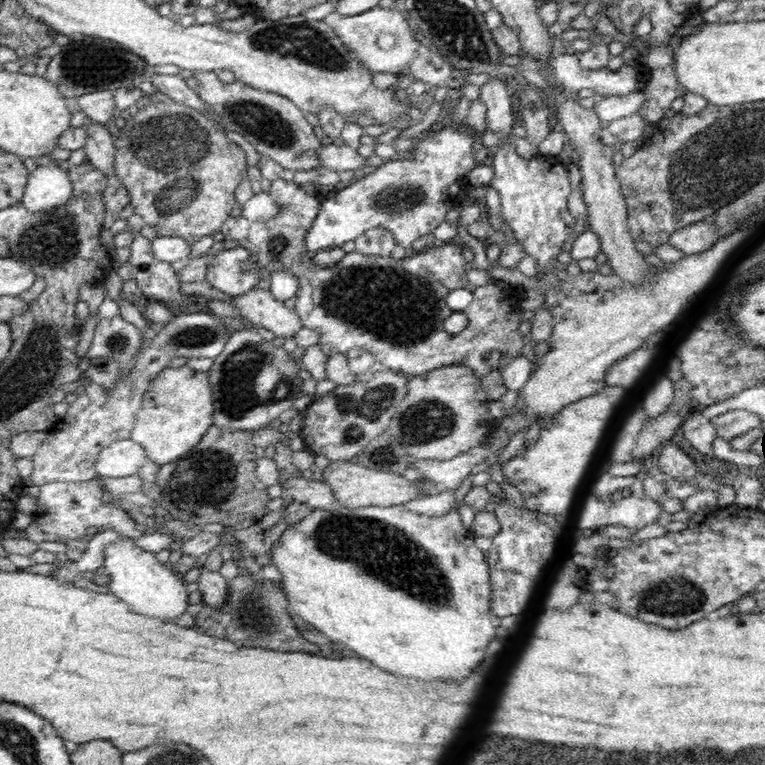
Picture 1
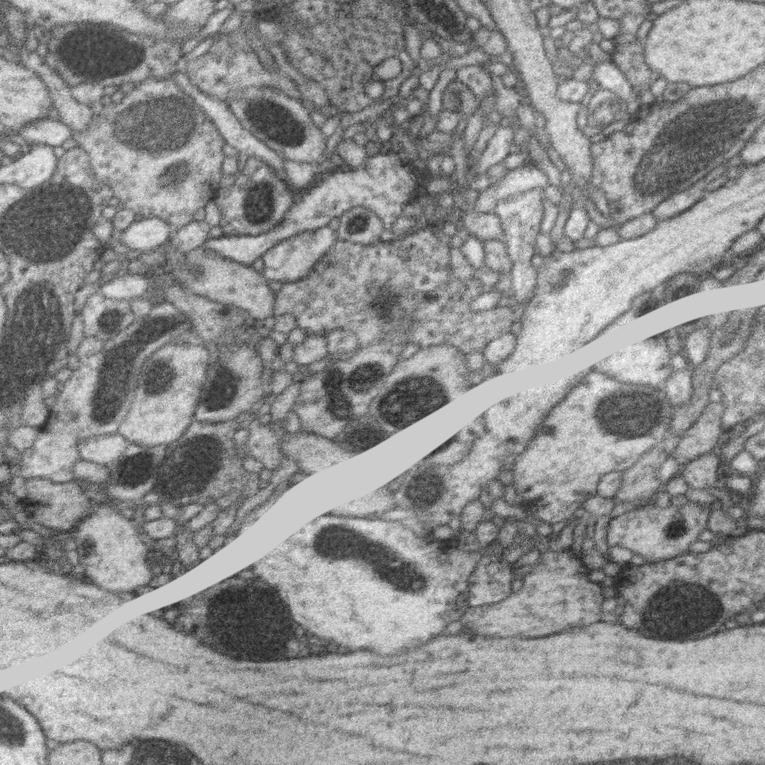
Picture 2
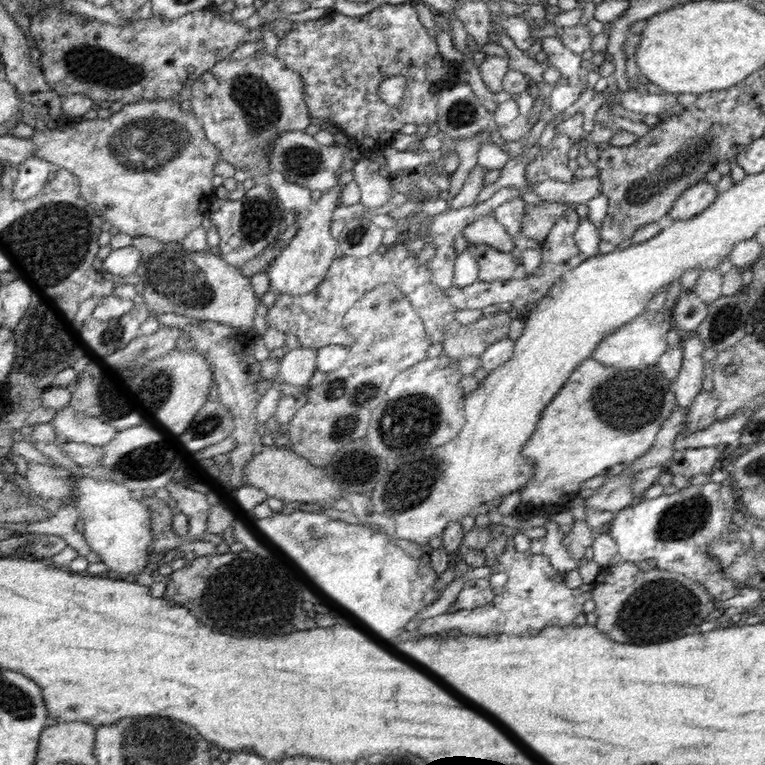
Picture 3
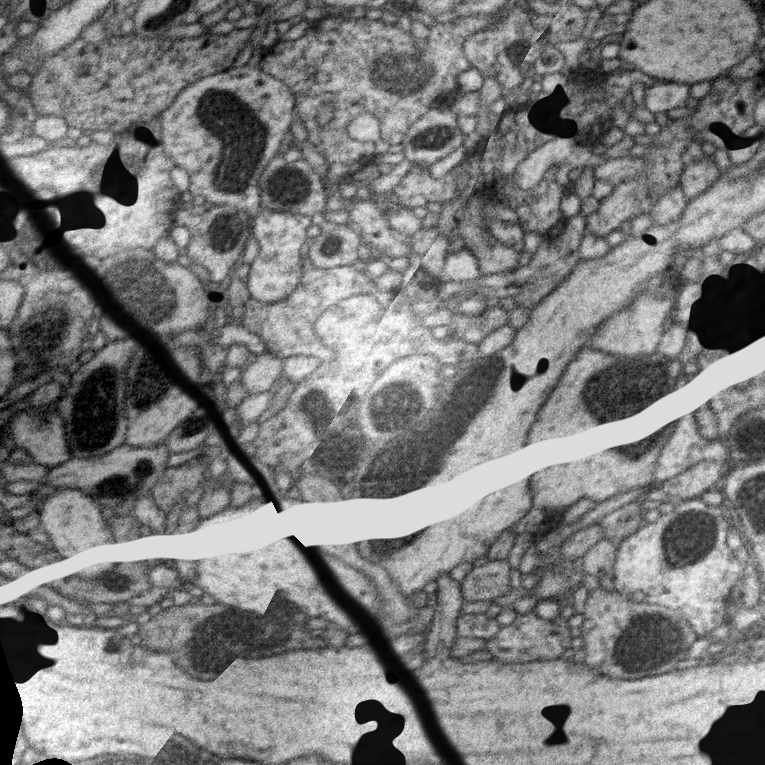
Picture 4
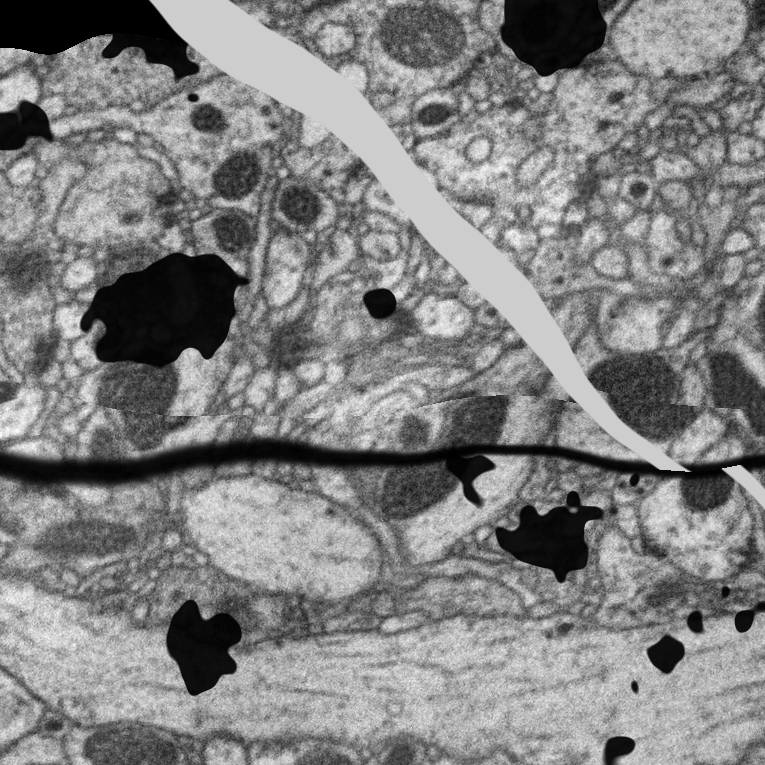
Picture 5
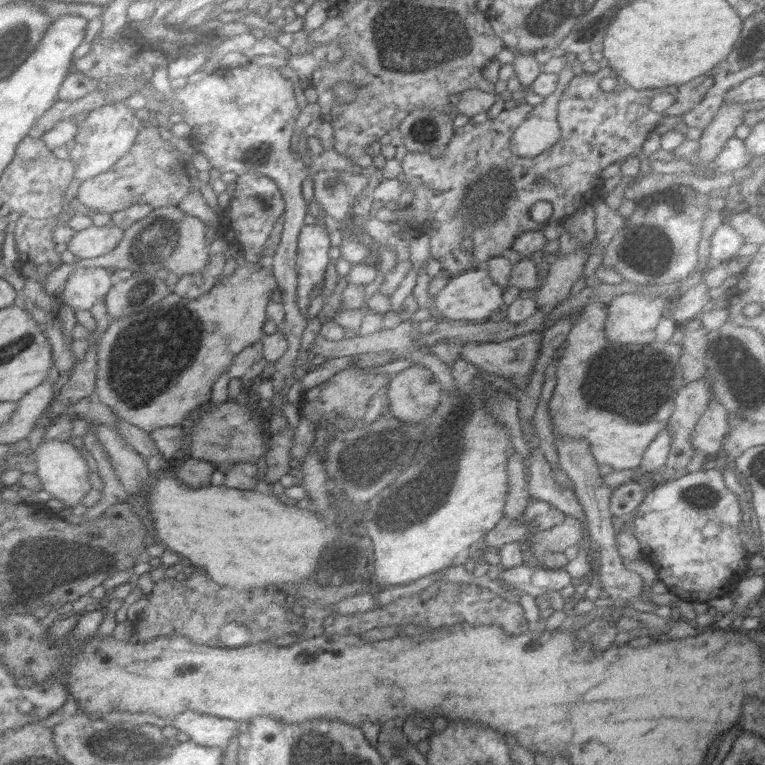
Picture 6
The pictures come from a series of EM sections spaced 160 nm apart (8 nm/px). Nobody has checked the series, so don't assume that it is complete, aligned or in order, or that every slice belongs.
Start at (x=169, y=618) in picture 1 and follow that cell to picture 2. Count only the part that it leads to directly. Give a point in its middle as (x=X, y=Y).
(x=115, y=558)

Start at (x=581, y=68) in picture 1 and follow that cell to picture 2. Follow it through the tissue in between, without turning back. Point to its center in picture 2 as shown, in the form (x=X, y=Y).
(x=608, y=75)

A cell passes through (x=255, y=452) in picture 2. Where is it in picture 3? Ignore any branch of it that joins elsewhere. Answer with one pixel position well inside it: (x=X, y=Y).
(x=231, y=352)

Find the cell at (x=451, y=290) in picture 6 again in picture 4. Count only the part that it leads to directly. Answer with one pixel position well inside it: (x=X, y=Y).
(x=463, y=266)

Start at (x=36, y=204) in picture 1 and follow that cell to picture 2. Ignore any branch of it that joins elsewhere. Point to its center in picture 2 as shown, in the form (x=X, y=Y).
(x=33, y=169)

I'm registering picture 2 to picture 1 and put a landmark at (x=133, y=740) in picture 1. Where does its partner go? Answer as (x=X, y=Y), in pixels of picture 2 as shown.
(x=124, y=741)

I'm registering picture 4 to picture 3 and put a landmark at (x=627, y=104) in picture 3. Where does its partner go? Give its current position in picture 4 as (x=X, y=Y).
(x=623, y=96)

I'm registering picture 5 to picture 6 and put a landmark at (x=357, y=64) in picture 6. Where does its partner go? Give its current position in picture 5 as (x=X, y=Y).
(x=359, y=52)

